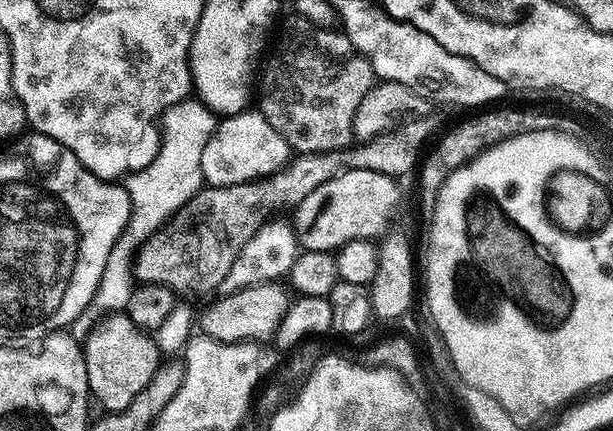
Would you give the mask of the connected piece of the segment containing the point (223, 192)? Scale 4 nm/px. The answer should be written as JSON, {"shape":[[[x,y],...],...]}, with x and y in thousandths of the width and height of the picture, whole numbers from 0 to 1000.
{"shape":[[[679,290],[666,299],[666,313],[618,313],[615,323],[576,339],[560,360],[553,350],[542,350],[537,360],[489,360],[436,415],[374,434],[328,434],[321,452],[310,457],[303,476],[292,480],[243,555],[222,575],[215,613],[217,650],[228,661],[250,657],[258,666],[274,666],[294,689],[351,677],[362,661],[362,643],[375,633],[392,580],[418,548],[418,536],[432,515],[431,499],[455,480],[481,483],[506,455],[509,441],[556,401],[555,369],[561,369],[563,390],[577,394],[613,394],[641,411],[666,406],[670,397],[674,404],[682,378],[679,339],[685,332],[685,304]]]}

